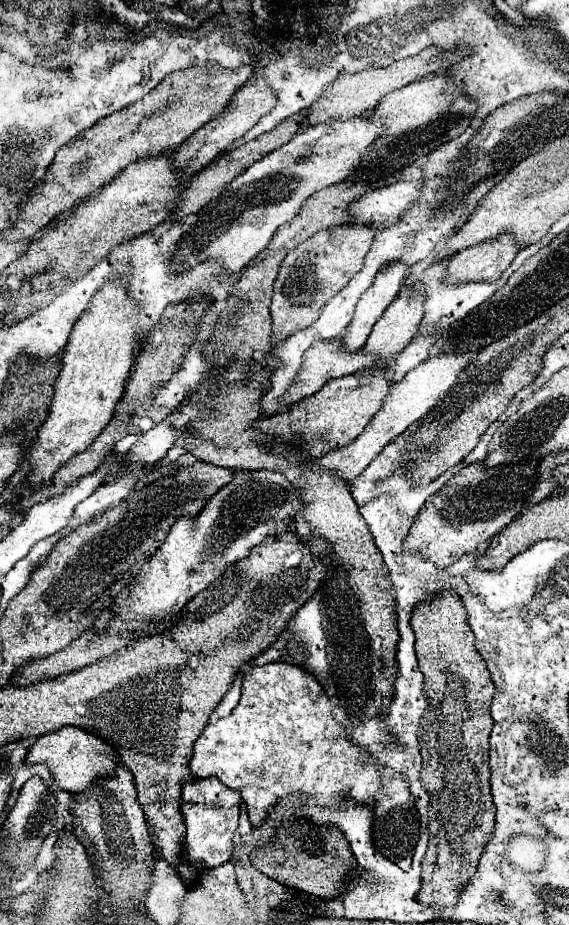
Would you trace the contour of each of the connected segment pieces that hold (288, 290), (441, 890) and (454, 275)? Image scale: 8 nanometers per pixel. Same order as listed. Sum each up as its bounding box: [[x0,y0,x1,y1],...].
[[270,226,374,344],[412,592,496,906],[444,236,518,284]]

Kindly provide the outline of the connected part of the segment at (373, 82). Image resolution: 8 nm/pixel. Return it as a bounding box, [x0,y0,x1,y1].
[302,46,462,128]

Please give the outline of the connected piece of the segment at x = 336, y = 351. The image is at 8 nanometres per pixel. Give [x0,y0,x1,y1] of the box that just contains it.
[288,340,370,404]

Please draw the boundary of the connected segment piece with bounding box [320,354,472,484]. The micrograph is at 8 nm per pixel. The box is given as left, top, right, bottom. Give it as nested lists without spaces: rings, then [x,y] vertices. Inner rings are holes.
[[[472,354],[434,356],[434,358],[428,358],[424,364],[420,364],[418,368],[410,370],[400,382],[396,382],[396,386],[392,386],[392,394],[388,394],[388,398],[384,398],[384,406],[380,408],[380,414],[376,414],[376,418],[372,418],[372,422],[368,422],[364,432],[352,444],[344,446],[340,450],[334,450],[332,454],[322,456],[320,466],[328,466],[328,470],[336,470],[336,474],[340,474],[340,478],[344,478],[344,482],[350,484],[354,478],[358,478],[364,472],[364,468],[380,454],[380,450],[388,442],[392,442],[396,436],[400,436],[412,422],[426,416],[426,412],[436,404],[440,394],[446,392],[456,382],[456,374],[466,368],[470,358],[472,358]]]

